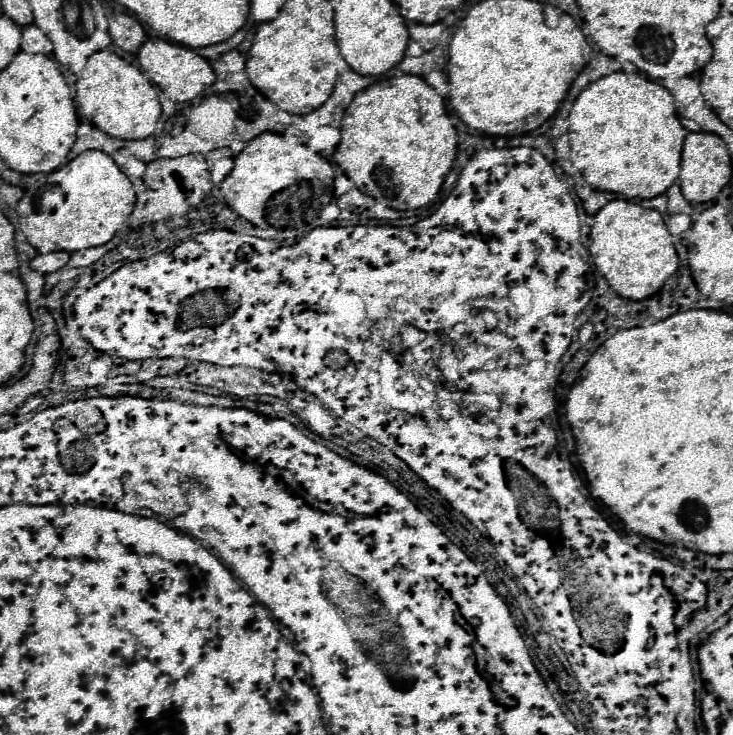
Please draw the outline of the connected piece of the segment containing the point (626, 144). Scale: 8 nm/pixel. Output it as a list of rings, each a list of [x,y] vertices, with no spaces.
[[[606,74],[592,84],[588,84],[572,104],[568,116],[568,136],[572,158],[576,160],[578,174],[586,178],[596,190],[624,195],[633,201],[651,199],[664,194],[680,174],[680,148],[684,138],[684,128],[678,124],[672,94],[646,80],[642,74]]]

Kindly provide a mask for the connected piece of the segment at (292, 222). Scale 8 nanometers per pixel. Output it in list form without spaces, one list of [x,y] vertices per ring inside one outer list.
[[[264,132],[256,136],[246,148],[234,156],[234,168],[222,182],[222,196],[232,206],[232,210],[252,226],[260,230],[274,228],[276,236],[284,236],[284,230],[292,230],[296,236],[302,236],[314,230],[320,224],[320,212],[332,204],[334,194],[334,166],[324,160],[320,154],[312,152],[300,138]]]

